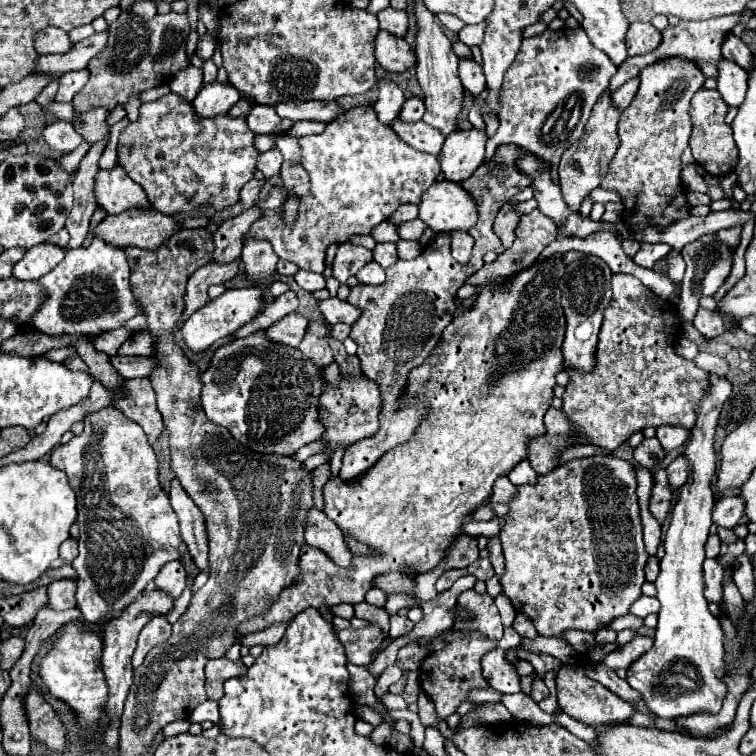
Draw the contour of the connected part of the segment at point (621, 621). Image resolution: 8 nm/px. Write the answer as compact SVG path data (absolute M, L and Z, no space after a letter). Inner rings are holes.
M623 615L623 617L617 617L617 619L613 619L613 621L605 623L605 625L601 625L601 629L621 631L621 629L631 627L631 629L635 629L635 631L637 631L641 625L643 625L643 619L637 619L637 617L633 617L633 615Z

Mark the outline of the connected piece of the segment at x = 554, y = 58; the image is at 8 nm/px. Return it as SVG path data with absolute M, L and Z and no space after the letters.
M583 27L577 29L559 29L559 31L543 31L535 37L523 39L521 49L513 61L513 65L505 71L503 85L499 89L499 129L497 133L487 141L487 151L495 151L501 143L519 143L523 149L531 151L533 155L539 155L543 161L551 161L553 167L559 165L561 153L573 145L585 129L585 123L589 119L589 113L593 105L597 103L599 95L609 85L609 79L615 75L617 67L611 63L611 59L597 49Z

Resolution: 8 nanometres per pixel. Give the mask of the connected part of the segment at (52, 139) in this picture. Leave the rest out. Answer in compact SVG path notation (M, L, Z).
M55 121L43 129L43 141L57 153L71 153L81 145L81 137L75 133L71 123Z

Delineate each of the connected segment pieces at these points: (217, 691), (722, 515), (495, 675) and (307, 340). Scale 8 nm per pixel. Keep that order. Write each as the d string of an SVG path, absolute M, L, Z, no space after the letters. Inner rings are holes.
M225 657L207 661L207 665L205 665L207 699L211 699L211 701L221 699L223 697L223 683L231 677L245 675L245 671L247 671L247 667L243 665L243 661L229 661Z
M729 495L729 497L722 497L716 501L713 521L719 527L733 529L741 521L743 513L745 513L745 499L741 495Z
M493 649L481 659L483 677L489 681L491 687L505 691L505 693L519 693L519 675L507 663L503 649Z
M321 321L309 323L307 335L303 337L303 343L297 349L303 353L303 357L313 361L321 371L325 371L325 367L335 361L333 353L329 349L329 343L327 343L325 323L321 323Z

